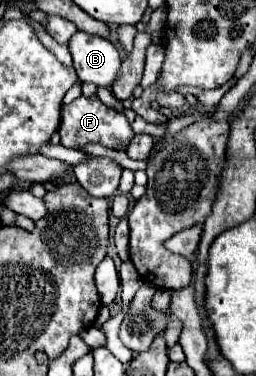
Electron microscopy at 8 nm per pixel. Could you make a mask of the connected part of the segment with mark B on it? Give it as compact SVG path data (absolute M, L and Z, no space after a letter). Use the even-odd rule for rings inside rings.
M77 31L69 39L69 51L73 55L73 67L79 81L111 87L121 67L119 51L111 41Z

